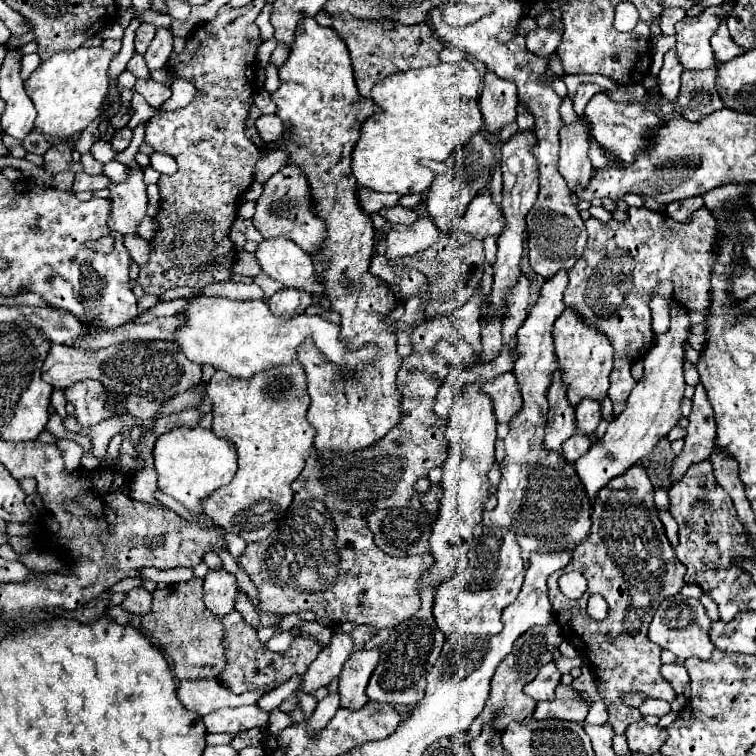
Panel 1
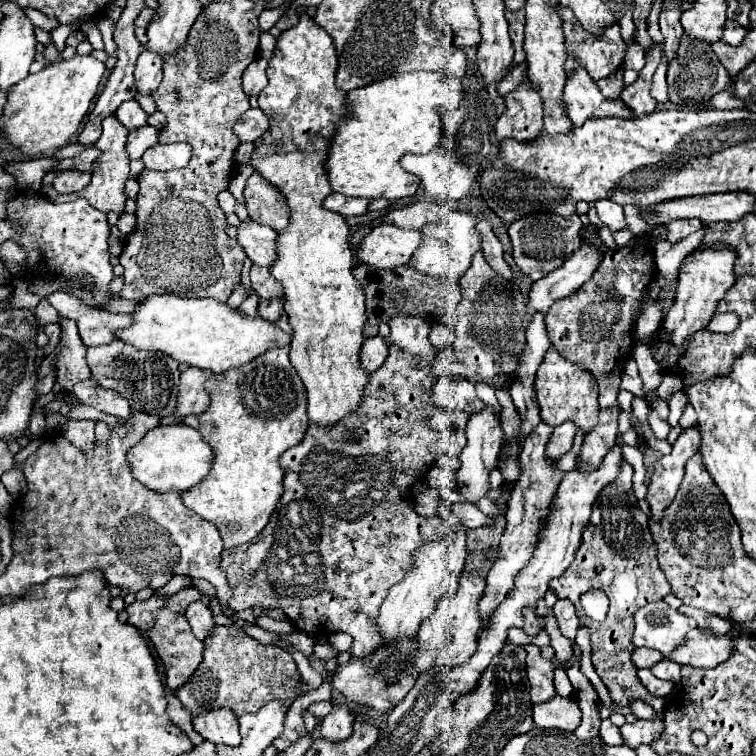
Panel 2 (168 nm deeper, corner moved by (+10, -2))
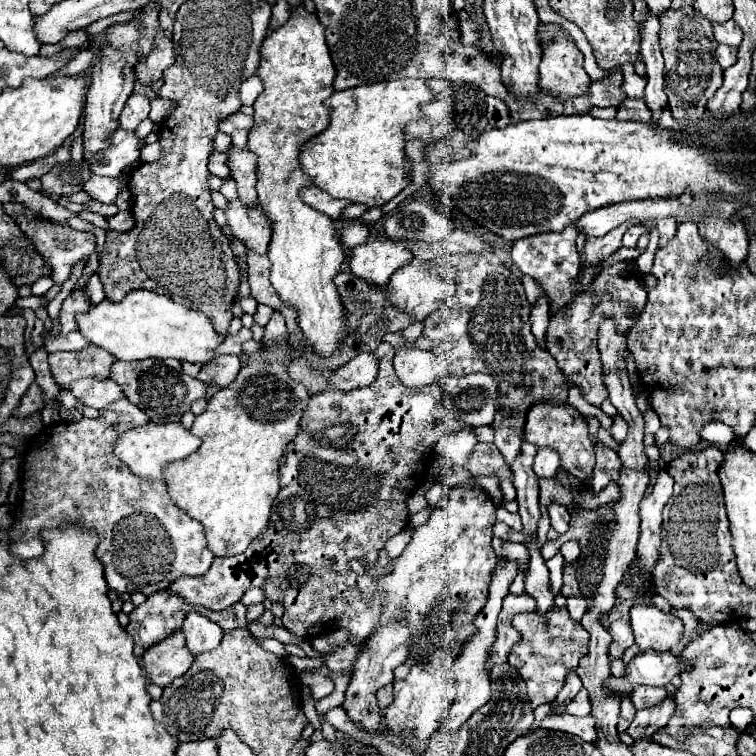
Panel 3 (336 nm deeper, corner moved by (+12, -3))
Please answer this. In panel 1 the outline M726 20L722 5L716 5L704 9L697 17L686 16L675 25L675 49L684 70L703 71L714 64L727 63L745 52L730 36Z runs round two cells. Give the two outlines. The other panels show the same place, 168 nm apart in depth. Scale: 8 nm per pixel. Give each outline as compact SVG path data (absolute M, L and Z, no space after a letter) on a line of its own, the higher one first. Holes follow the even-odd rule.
M716 5L704 9L697 17L686 16L675 25L675 49L684 70L703 71L717 64L711 38L726 20L722 5Z
M725 22L719 25L718 32L712 36L711 46L717 64L727 63L745 52L745 49L732 39Z

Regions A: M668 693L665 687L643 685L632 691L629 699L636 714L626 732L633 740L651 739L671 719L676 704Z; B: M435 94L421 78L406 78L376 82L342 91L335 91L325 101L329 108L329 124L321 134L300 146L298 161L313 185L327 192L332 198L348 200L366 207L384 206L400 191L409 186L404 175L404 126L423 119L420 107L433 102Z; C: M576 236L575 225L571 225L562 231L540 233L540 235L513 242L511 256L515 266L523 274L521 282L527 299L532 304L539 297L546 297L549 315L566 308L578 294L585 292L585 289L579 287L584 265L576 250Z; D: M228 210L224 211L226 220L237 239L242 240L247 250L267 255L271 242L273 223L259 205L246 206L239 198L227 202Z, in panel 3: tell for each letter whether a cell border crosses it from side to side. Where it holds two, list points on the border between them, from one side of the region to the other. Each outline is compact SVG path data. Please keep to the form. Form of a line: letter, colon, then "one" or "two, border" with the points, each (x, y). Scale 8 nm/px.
A: two, border (666, 694), (655, 705), (636, 711)
B: one
C: two, border (523, 275), (529, 275), (541, 287), (544, 295)
D: one

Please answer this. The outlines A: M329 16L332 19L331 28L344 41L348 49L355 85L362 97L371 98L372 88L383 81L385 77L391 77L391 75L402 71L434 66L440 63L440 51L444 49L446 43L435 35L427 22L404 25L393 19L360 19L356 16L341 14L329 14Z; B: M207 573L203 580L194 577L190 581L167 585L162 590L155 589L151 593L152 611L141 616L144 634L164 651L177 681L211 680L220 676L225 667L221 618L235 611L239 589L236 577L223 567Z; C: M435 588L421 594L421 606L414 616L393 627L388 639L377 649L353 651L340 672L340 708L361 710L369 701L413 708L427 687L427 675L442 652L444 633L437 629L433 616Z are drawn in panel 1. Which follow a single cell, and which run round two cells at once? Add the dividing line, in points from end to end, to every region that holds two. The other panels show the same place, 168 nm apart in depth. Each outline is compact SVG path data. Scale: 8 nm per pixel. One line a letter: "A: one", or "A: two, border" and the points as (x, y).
A: one
B: two, border (203, 580), (203, 604), (220, 618)
C: two, border (379, 648), (379, 659), (365, 687), (365, 694), (369, 699)

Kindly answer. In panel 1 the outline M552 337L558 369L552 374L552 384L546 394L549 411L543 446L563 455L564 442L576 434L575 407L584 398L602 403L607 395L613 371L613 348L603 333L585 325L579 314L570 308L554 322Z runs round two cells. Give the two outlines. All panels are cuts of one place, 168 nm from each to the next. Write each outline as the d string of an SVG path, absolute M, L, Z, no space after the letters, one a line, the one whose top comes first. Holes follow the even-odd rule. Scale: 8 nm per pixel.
M566 308L560 317L557 318L557 321L554 322L552 337L556 362L558 370L563 373L561 377L569 405L575 408L584 398L602 403L607 395L610 386L609 377L613 371L613 348L606 336L590 328L590 326L585 325L582 318L578 313L575 313L574 309Z
M560 370L552 374L552 384L548 388L549 411L543 446L548 451L563 455L563 444L576 434L575 408L569 405Z

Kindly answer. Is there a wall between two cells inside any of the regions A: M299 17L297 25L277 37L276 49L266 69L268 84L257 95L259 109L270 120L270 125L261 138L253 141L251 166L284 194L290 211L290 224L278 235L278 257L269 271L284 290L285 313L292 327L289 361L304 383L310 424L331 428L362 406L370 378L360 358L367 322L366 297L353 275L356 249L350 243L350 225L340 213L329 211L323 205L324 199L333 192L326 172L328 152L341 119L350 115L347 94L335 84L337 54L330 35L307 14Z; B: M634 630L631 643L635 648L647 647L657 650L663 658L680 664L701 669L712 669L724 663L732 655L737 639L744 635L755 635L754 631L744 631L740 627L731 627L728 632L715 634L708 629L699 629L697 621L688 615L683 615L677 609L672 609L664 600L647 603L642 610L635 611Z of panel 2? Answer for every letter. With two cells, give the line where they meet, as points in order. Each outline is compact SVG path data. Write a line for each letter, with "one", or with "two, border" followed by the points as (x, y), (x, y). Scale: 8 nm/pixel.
A: one
B: two, border (696, 626), (686, 635), (685, 641), (671, 653), (669, 658)

